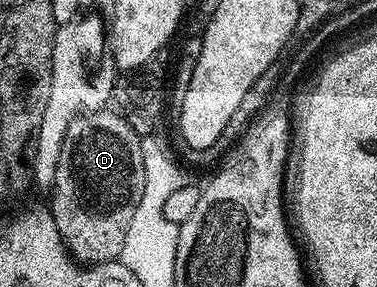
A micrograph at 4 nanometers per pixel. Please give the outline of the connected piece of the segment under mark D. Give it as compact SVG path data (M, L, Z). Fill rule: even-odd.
M98 108L80 114L75 120L71 120L71 126L67 128L67 136L63 136L63 148L59 152L59 164L55 168L55 180L51 187L53 199L47 203L47 206L55 220L55 228L59 228L59 236L65 241L65 247L82 264L97 267L100 262L116 262L123 252L123 240L127 237L131 216L135 216L135 208L139 208L139 196L143 196L143 188L145 187L145 169L143 168L145 150L143 145L141 146L140 136L133 130L136 130L134 123L127 121L124 114L113 108Z

